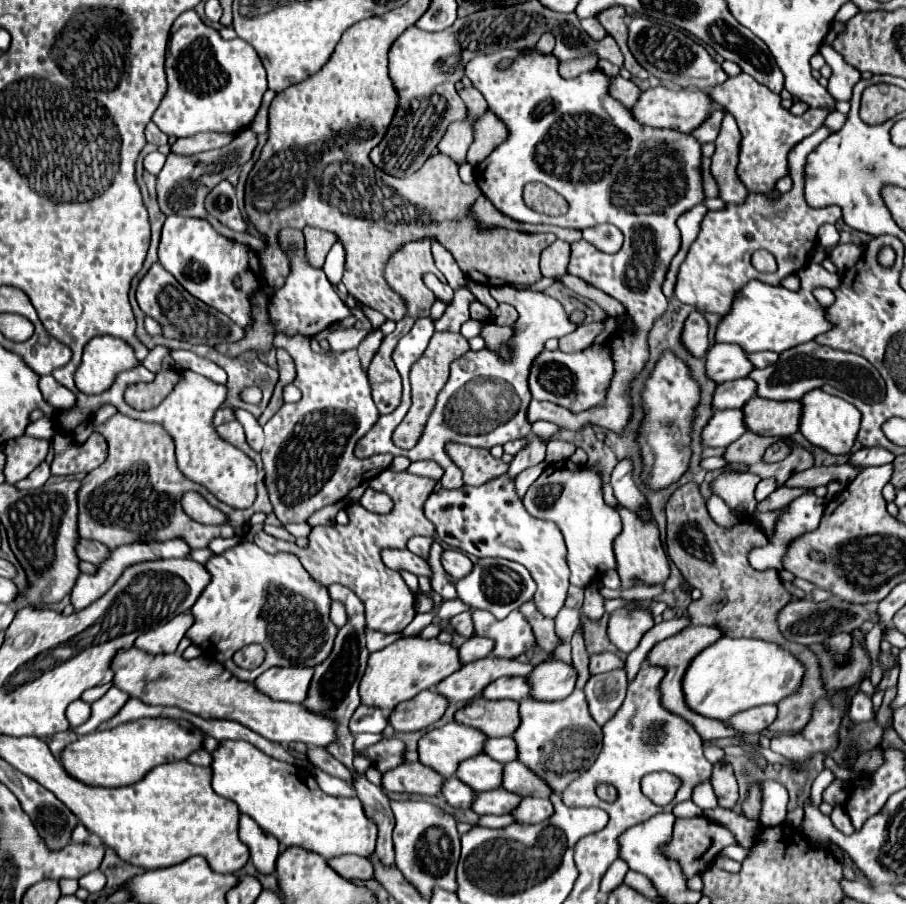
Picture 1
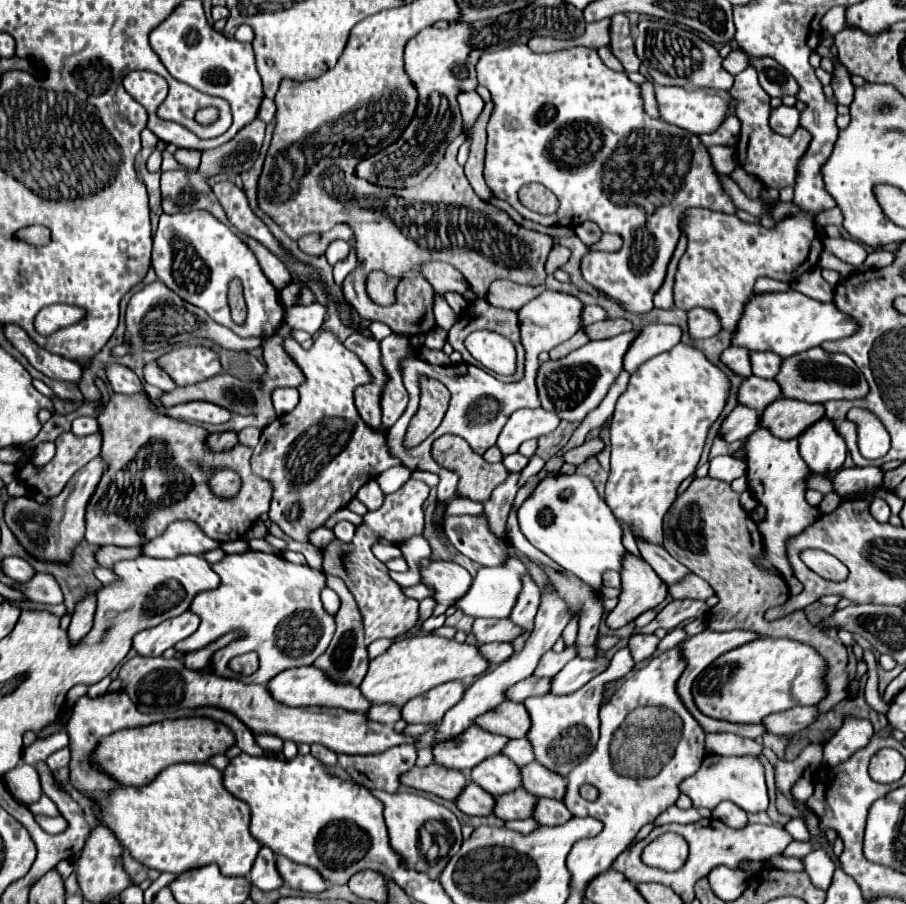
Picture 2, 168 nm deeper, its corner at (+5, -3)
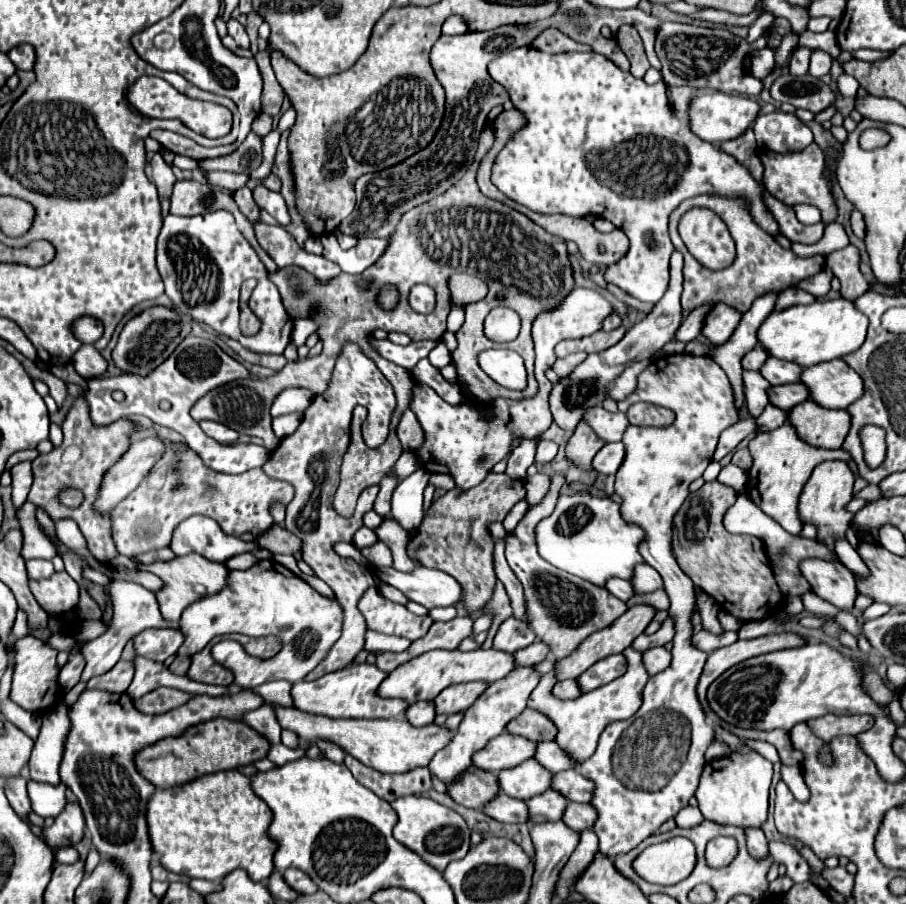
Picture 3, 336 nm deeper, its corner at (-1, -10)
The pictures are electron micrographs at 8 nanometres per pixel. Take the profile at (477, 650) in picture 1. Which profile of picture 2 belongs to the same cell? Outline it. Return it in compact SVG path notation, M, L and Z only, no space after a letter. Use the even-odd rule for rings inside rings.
M486 643L486 645L480 645L480 653L490 663L504 663L508 657L512 657L514 647L512 643Z

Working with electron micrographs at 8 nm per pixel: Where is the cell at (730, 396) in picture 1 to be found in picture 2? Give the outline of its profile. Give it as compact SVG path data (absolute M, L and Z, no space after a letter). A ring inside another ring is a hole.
M748 377L738 393L738 401L742 405L754 407L758 411L764 411L772 401L780 397L780 387L774 379L760 379L760 377Z

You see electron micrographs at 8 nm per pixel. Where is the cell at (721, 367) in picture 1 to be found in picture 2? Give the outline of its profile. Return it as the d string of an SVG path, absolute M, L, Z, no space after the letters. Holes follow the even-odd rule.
M728 347L724 353L722 353L722 361L738 375L744 375L744 377L750 377L752 371L750 371L750 351L746 351L744 347Z

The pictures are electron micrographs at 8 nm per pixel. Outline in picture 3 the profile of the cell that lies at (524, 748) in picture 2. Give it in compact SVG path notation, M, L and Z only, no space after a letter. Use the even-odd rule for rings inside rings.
M540 742L534 752L536 762L540 762L546 770L568 770L568 766L576 766L554 742Z

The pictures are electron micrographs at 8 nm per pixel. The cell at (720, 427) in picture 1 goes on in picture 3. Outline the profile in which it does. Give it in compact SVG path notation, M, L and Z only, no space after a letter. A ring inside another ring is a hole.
M768 404L764 408L764 412L758 418L754 418L754 422L756 422L754 434L764 434L764 432L770 432L770 430L776 430L786 422L786 418L788 418L788 414L784 410L778 410L776 406Z

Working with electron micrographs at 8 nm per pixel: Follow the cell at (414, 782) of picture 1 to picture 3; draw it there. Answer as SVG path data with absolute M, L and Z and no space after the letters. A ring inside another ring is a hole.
M478 768L464 770L452 784L446 786L446 794L460 806L480 810L498 792L496 776Z

